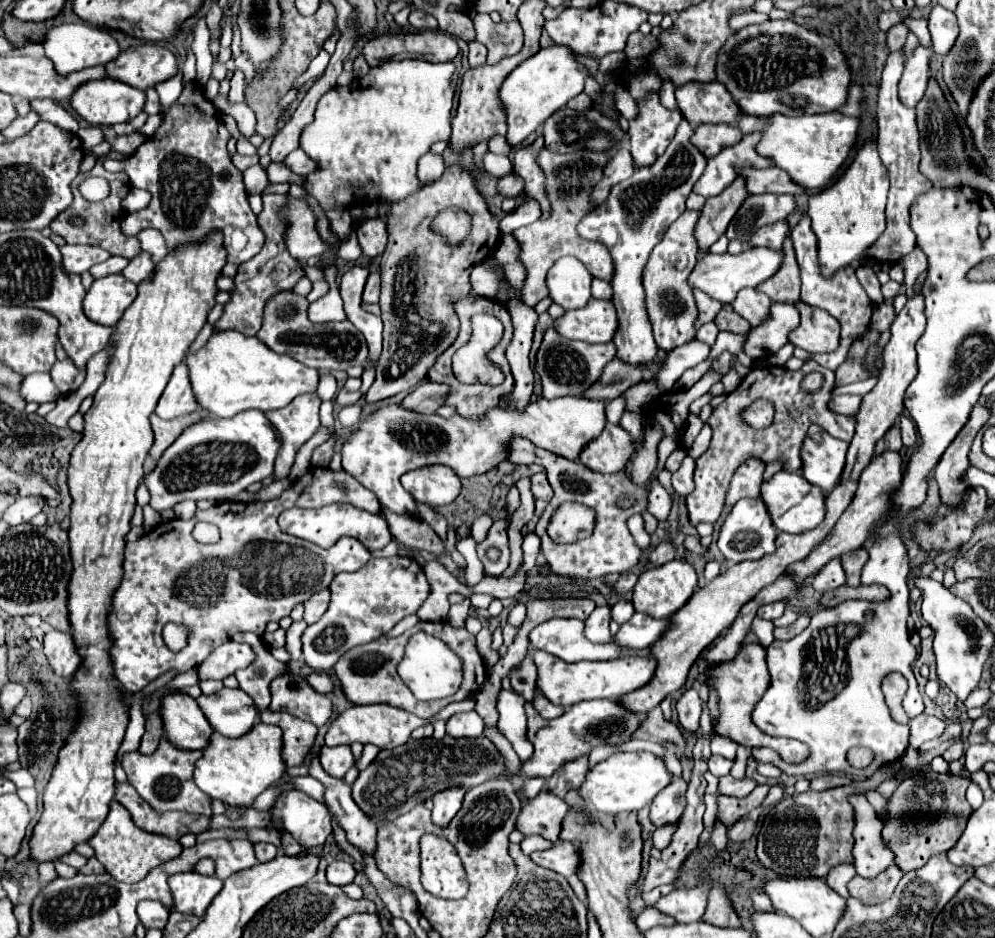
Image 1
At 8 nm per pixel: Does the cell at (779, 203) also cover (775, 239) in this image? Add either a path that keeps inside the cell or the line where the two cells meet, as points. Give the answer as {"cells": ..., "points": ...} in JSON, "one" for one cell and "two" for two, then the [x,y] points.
{"cells":"two","points":[[749,244],[750,239],[754,236],[754,233],[757,230],[760,230],[763,226],[773,225],[775,222],[787,218]]}

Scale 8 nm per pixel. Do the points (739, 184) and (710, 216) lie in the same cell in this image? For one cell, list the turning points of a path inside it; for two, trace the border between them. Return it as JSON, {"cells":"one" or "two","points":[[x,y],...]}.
{"cells":"one","points":[[726,198]]}

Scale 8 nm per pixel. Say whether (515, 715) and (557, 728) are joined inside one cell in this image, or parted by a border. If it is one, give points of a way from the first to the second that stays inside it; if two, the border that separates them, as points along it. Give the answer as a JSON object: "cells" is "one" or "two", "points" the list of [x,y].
{"cells":"two","points":[[522,763],[528,762],[529,758],[531,758],[534,752],[533,743],[531,741],[528,741],[527,736],[528,724],[525,708],[526,702]]}

